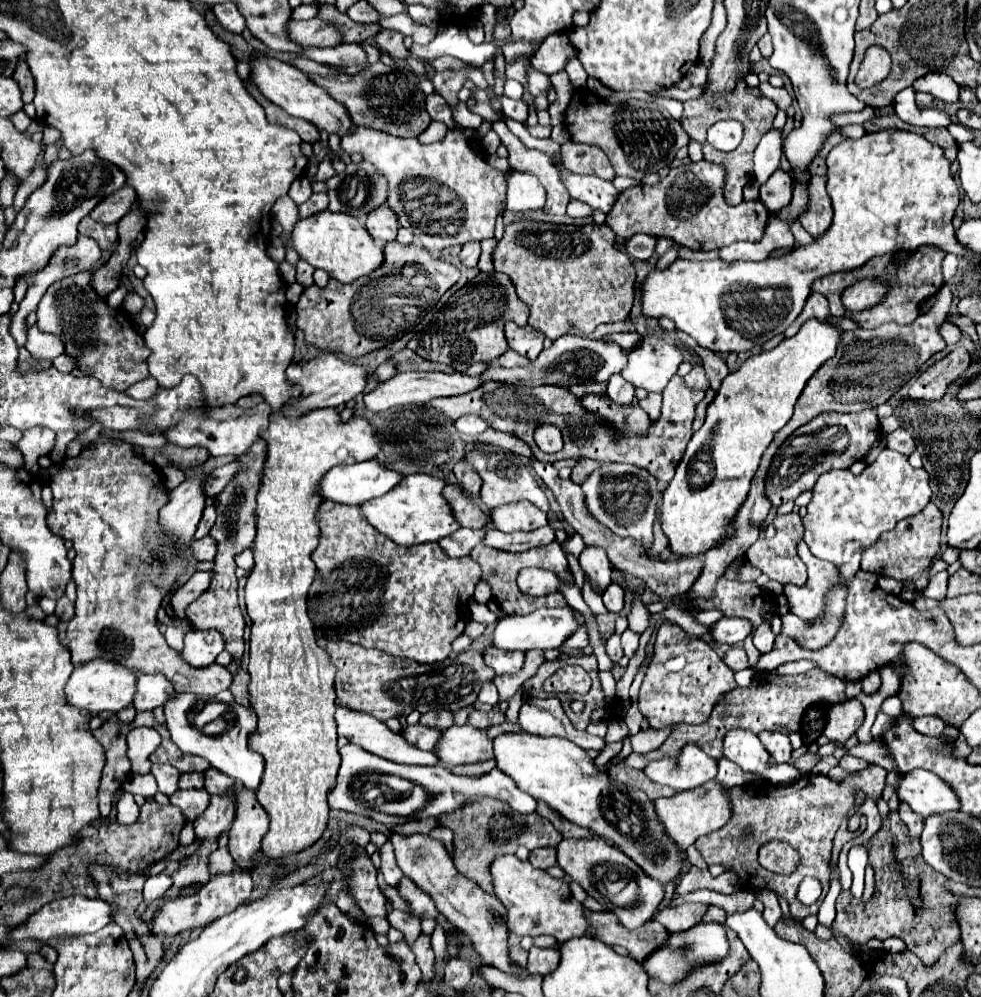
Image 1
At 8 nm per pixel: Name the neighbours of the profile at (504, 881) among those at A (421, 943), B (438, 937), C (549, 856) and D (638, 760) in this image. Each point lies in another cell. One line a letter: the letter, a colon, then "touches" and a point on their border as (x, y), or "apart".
A: apart
B: apart
C: touches (535, 866)
D: apart

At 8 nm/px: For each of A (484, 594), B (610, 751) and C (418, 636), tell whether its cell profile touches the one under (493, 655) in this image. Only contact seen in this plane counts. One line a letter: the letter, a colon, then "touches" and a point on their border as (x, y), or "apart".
A: apart
B: apart
C: apart

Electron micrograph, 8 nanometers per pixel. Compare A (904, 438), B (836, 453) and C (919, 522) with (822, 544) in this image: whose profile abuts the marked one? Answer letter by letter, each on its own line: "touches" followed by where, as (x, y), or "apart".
A: touches (896, 451)
B: touches (826, 472)
C: touches (891, 530)

